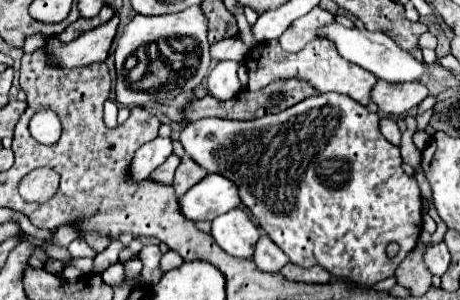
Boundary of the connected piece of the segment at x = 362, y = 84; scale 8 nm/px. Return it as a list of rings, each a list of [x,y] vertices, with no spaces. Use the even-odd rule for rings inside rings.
[[[313,39],[299,53],[285,53],[285,51],[281,51],[279,41],[269,41],[269,43],[263,43],[263,45],[255,47],[247,55],[245,65],[249,69],[249,81],[247,81],[249,91],[259,91],[275,79],[299,77],[299,79],[309,81],[319,93],[335,91],[335,93],[343,93],[343,95],[355,99],[361,105],[369,105],[371,103],[369,93],[371,93],[373,85],[377,83],[377,77],[373,73],[367,73],[359,65],[349,63],[343,57],[339,57],[339,53],[333,49],[333,43],[327,41],[327,39]]]

